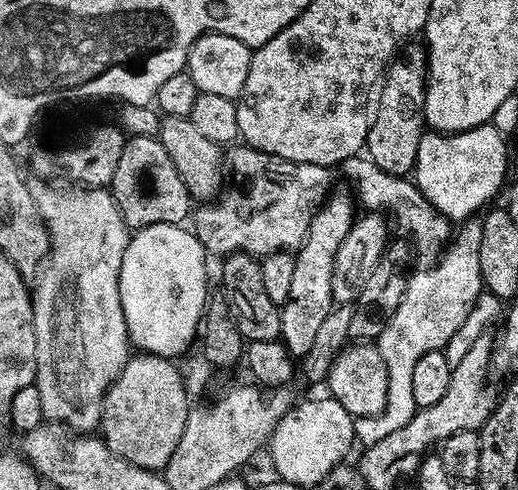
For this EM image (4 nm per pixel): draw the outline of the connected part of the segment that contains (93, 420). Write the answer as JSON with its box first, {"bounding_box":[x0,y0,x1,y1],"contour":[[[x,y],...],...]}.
{"bounding_box":[28,177,132,432],"contour":[[[31,177],[28,182],[30,195],[36,204],[36,208],[42,217],[42,223],[46,225],[46,231],[50,237],[50,253],[42,264],[42,269],[36,275],[36,281],[32,286],[32,301],[34,304],[34,331],[36,332],[36,372],[38,377],[36,385],[40,392],[40,404],[44,404],[46,418],[52,422],[61,422],[72,432],[94,432],[99,429],[102,421],[102,401],[108,392],[108,388],[120,376],[124,364],[132,356],[132,347],[128,328],[124,324],[124,308],[120,304],[120,264],[124,260],[126,246],[130,243],[131,231],[125,220],[120,216],[120,208],[116,204],[114,195],[106,188],[70,188],[74,190],[57,190],[50,186],[49,181],[41,177]]]}

